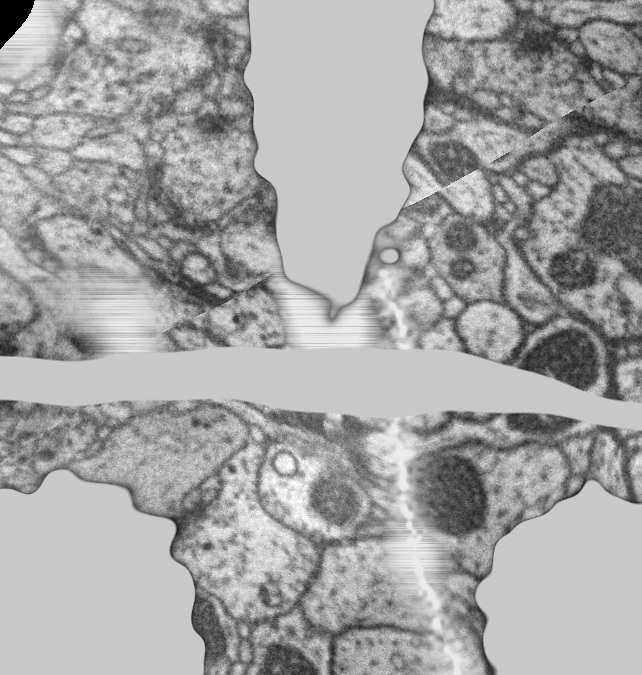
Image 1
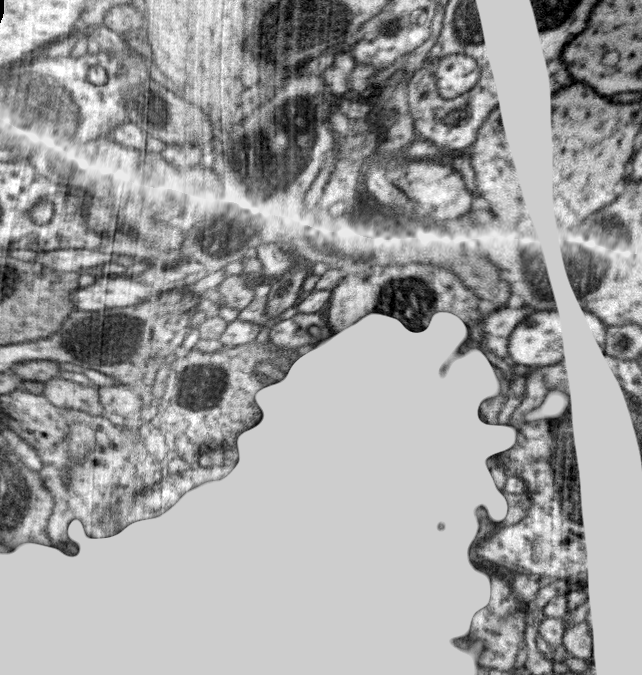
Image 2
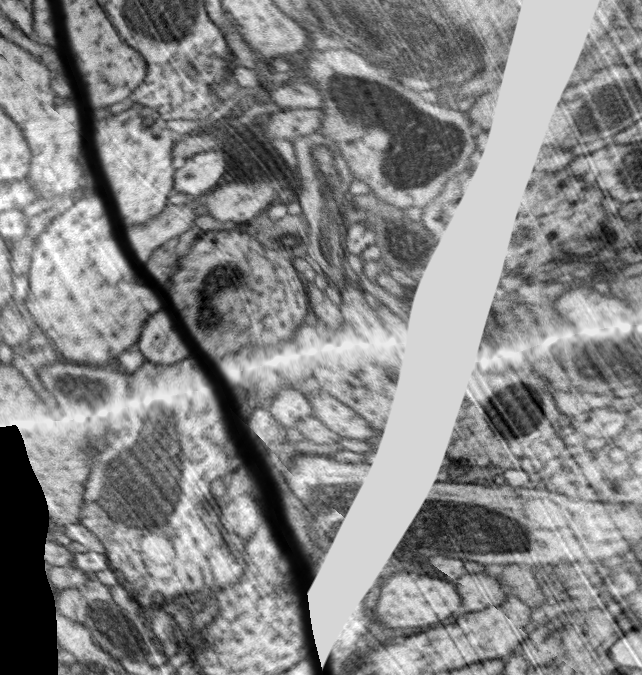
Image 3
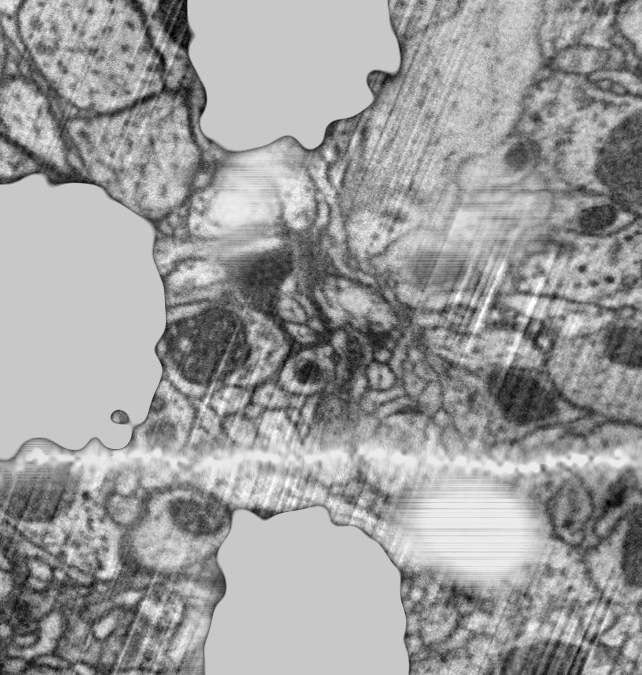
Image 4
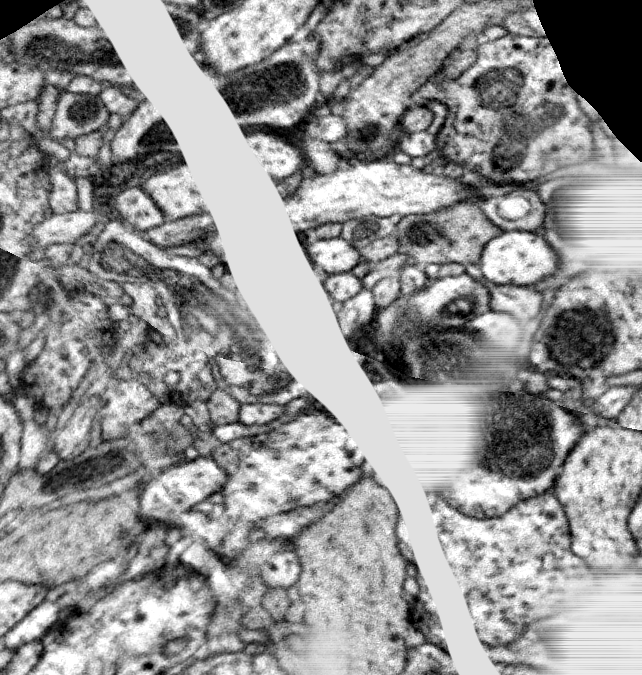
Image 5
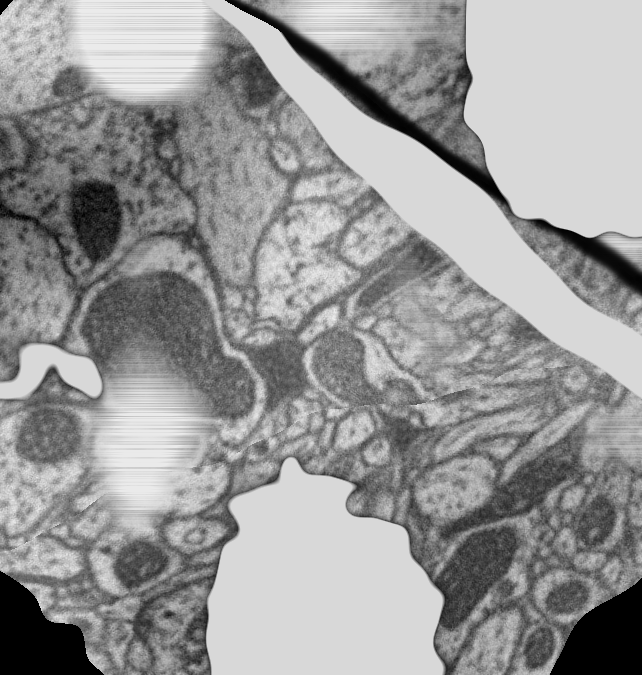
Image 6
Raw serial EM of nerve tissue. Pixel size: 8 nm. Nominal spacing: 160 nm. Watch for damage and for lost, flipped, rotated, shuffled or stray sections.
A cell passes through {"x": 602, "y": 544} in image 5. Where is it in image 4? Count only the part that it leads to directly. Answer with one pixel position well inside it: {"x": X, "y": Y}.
{"x": 143, "y": 159}

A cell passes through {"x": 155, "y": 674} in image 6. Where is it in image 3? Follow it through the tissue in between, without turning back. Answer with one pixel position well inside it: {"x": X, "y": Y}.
{"x": 146, "y": 496}

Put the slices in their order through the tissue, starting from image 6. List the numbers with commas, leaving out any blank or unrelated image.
6, 5, 1, 4, 2, 3

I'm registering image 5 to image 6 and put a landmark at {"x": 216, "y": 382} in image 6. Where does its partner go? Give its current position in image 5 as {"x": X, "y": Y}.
{"x": 428, "y": 350}

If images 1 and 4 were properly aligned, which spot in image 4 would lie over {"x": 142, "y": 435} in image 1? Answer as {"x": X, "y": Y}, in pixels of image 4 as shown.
{"x": 418, "y": 206}

